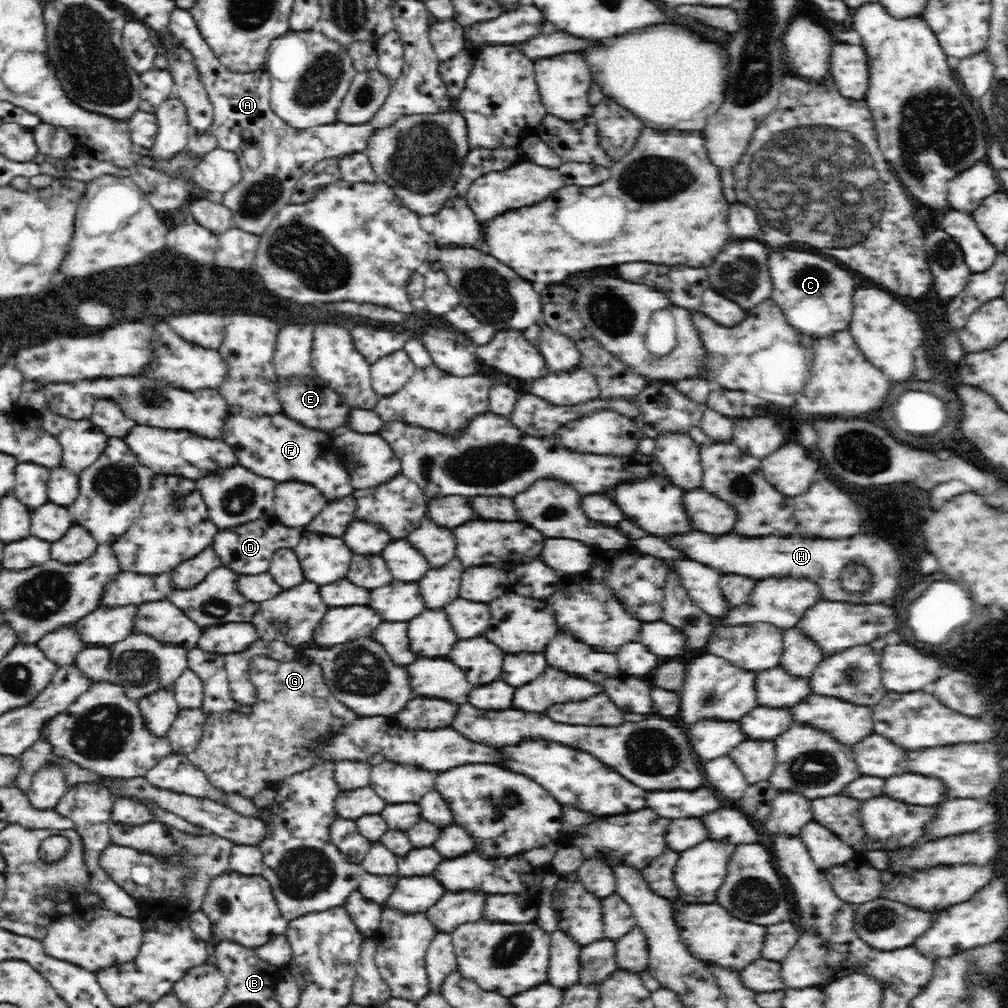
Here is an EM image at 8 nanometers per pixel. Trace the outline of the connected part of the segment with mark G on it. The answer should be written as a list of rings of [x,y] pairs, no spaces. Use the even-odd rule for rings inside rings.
[[[255,656],[250,661],[250,680],[255,686],[256,702],[252,705],[252,714],[214,713],[207,717],[203,735],[197,748],[187,756],[198,769],[204,772],[209,784],[220,795],[255,798],[258,792],[273,788],[278,780],[300,774],[314,768],[325,760],[327,748],[344,734],[360,714],[348,708],[338,700],[324,680],[323,668],[315,661],[279,661],[270,657]]]

